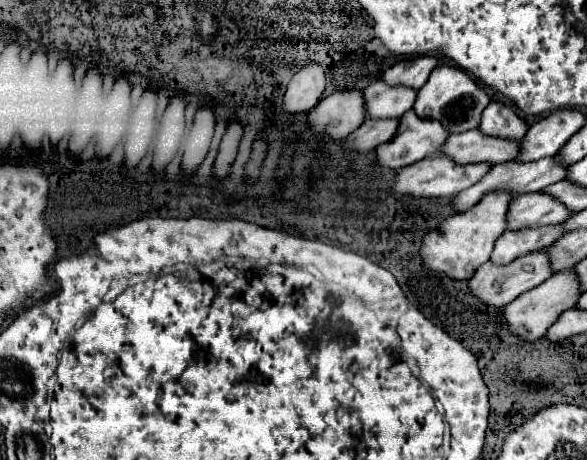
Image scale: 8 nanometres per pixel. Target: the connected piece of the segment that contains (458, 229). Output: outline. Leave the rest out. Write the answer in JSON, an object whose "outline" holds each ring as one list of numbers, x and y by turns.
{"outline":[[502,189,490,191,474,207,470,207,464,213,456,213,456,215,448,217,438,229,430,231,424,237,422,249,420,249,420,255,426,263,426,267,446,273,452,279,470,279,474,275,474,271,490,259,496,239,506,231,508,205,514,197,516,197,516,193,512,193,512,191,502,191]]}

